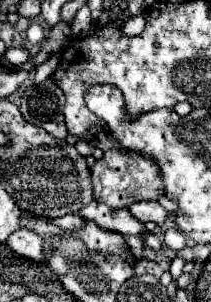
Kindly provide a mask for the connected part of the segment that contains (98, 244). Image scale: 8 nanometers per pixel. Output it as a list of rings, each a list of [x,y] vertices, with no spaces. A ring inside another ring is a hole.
[[[83,220],[83,226],[73,230],[71,236],[75,238],[81,238],[87,246],[87,250],[91,252],[99,252],[99,254],[113,254],[113,256],[121,256],[125,258],[131,266],[135,264],[135,258],[133,258],[133,252],[131,248],[127,246],[125,242],[125,236],[123,234],[117,234],[117,232],[109,232],[109,230],[101,230],[101,226],[89,222],[89,220]]]

